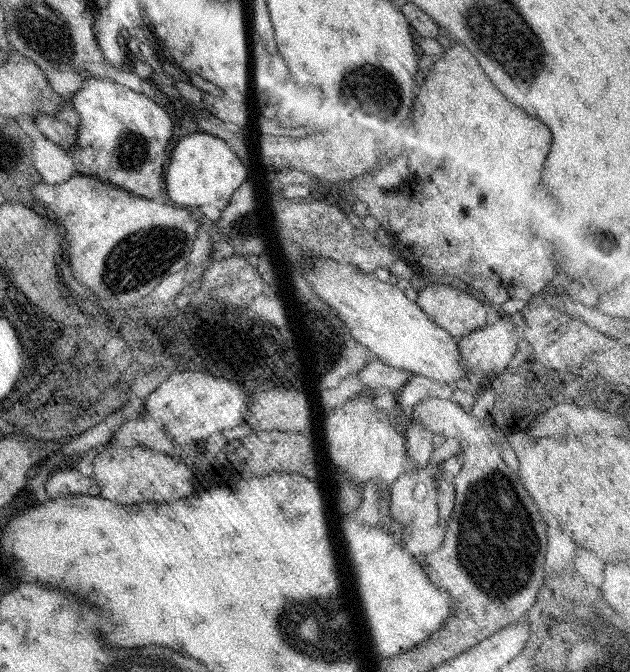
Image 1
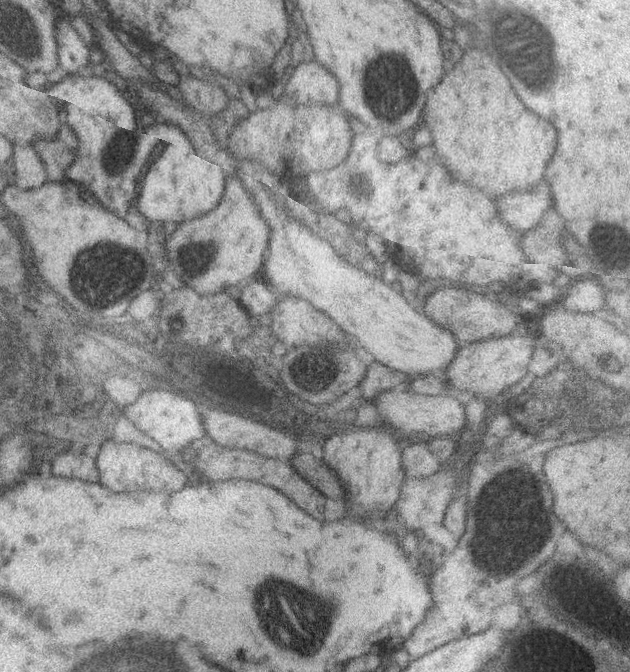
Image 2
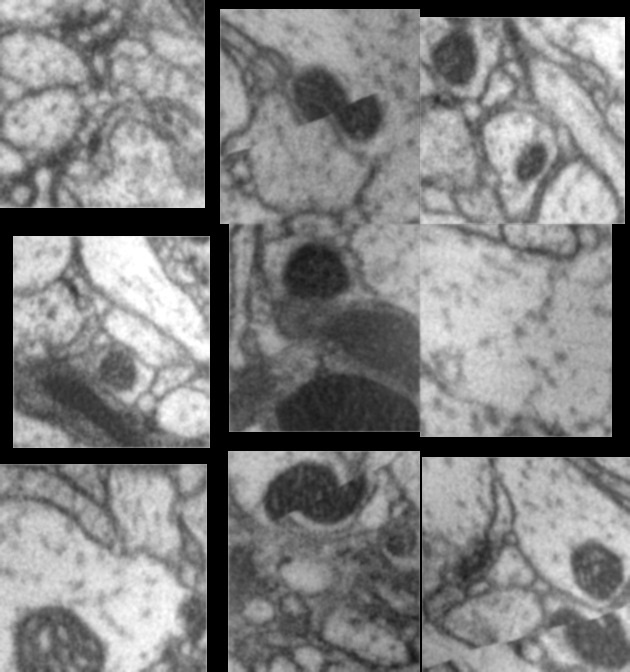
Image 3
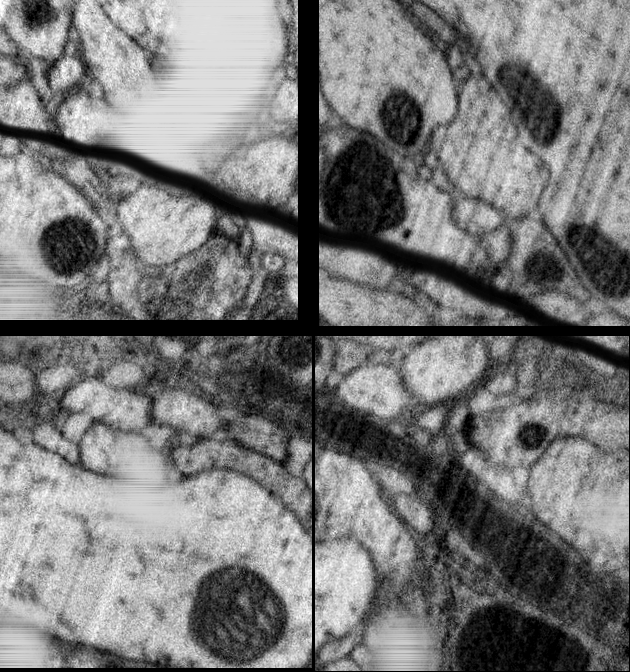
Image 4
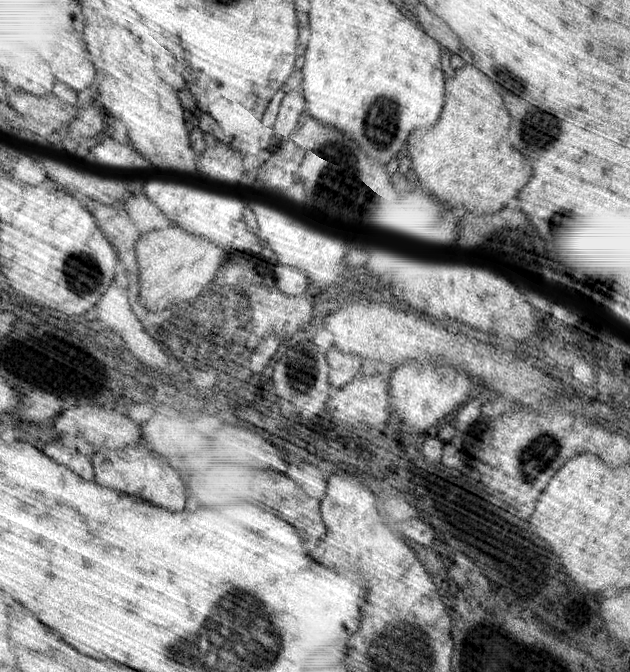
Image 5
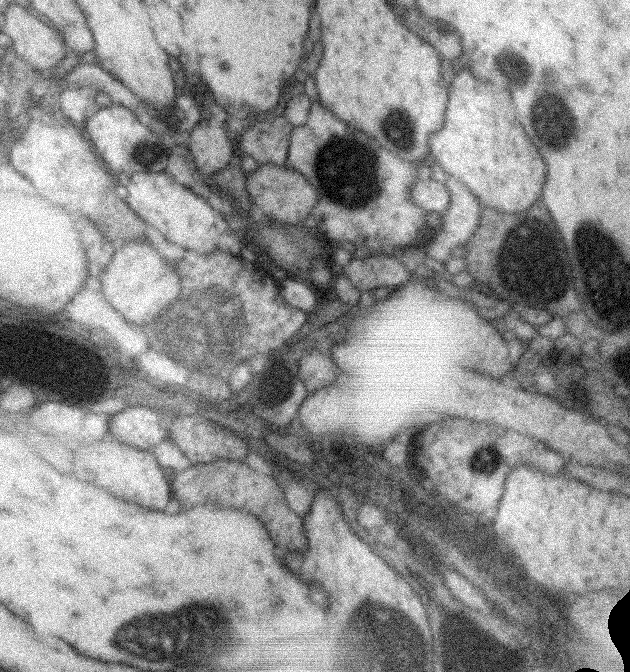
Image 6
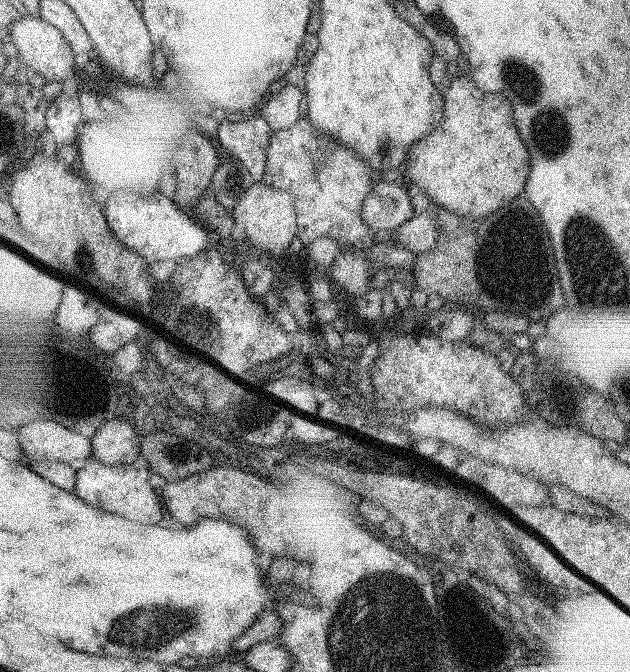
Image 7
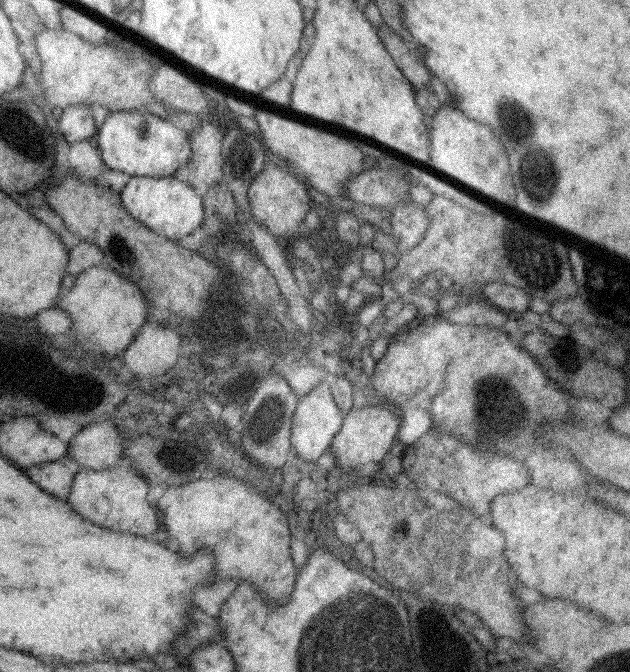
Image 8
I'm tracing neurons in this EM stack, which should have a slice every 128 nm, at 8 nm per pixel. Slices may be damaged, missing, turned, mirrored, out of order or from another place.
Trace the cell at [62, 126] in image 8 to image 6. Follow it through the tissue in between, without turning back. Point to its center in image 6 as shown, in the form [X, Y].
[72, 101]

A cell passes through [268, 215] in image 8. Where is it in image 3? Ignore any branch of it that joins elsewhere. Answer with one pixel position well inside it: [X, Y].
[501, 618]

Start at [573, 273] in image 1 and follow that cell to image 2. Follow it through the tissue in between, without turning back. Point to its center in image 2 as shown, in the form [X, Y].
[542, 246]

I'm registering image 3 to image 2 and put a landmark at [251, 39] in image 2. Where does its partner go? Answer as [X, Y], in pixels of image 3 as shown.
[456, 518]

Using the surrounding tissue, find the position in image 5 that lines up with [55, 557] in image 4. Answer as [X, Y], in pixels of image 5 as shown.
[86, 576]

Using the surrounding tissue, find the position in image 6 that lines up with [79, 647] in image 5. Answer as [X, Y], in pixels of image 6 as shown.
[43, 630]

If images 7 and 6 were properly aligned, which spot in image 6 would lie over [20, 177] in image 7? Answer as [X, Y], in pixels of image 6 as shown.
[34, 164]

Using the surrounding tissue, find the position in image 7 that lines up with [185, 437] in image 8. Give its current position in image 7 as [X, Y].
[166, 438]

